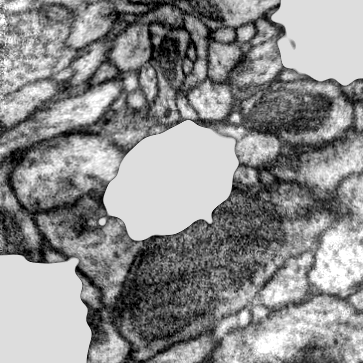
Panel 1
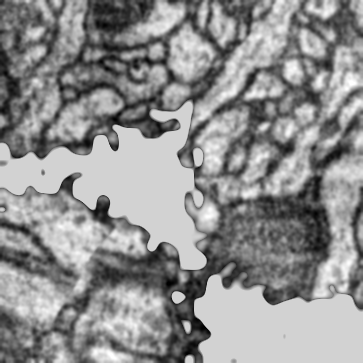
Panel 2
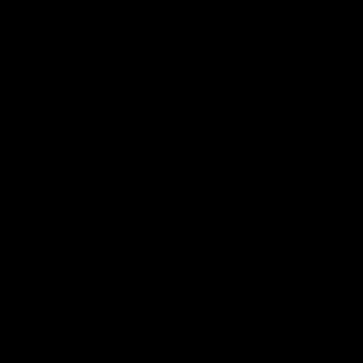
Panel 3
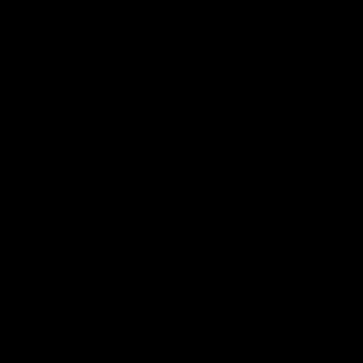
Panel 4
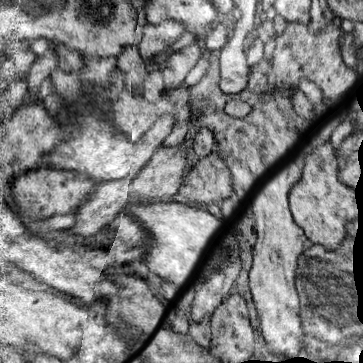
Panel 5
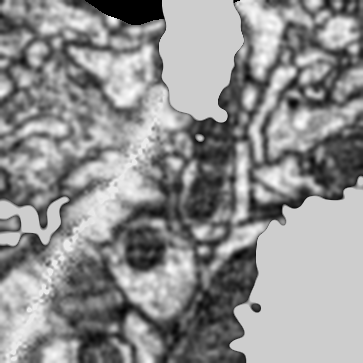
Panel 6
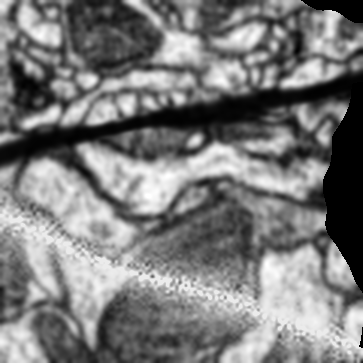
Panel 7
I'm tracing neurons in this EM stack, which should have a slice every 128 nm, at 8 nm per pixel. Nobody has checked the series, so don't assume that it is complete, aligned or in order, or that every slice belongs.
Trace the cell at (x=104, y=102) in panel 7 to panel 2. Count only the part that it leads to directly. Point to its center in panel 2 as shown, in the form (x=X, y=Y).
(x=91, y=110)

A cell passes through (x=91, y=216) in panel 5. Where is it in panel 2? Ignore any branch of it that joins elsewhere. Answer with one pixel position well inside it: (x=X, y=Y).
(x=259, y=47)

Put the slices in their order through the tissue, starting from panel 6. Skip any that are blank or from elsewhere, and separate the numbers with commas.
6, 1, 7, 2, 5

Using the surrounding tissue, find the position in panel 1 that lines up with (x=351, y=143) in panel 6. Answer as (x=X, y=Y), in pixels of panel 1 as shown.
(x=295, y=95)

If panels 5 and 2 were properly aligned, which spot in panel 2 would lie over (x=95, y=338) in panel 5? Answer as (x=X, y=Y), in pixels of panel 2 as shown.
(x=131, y=343)

